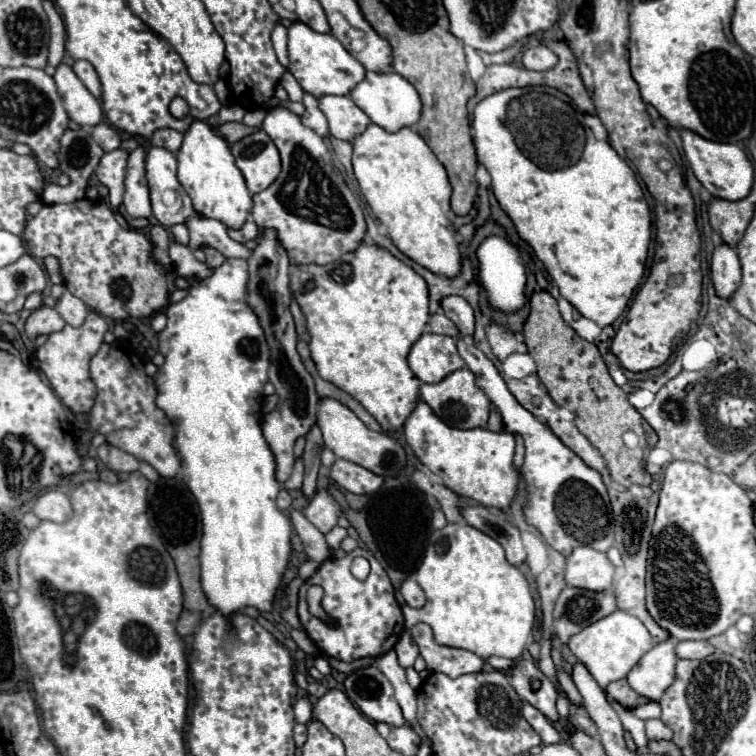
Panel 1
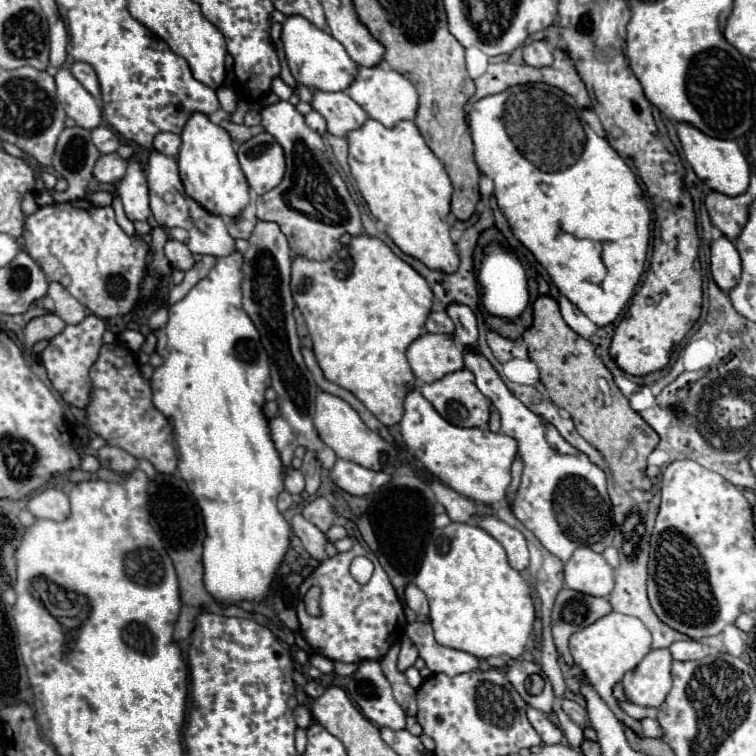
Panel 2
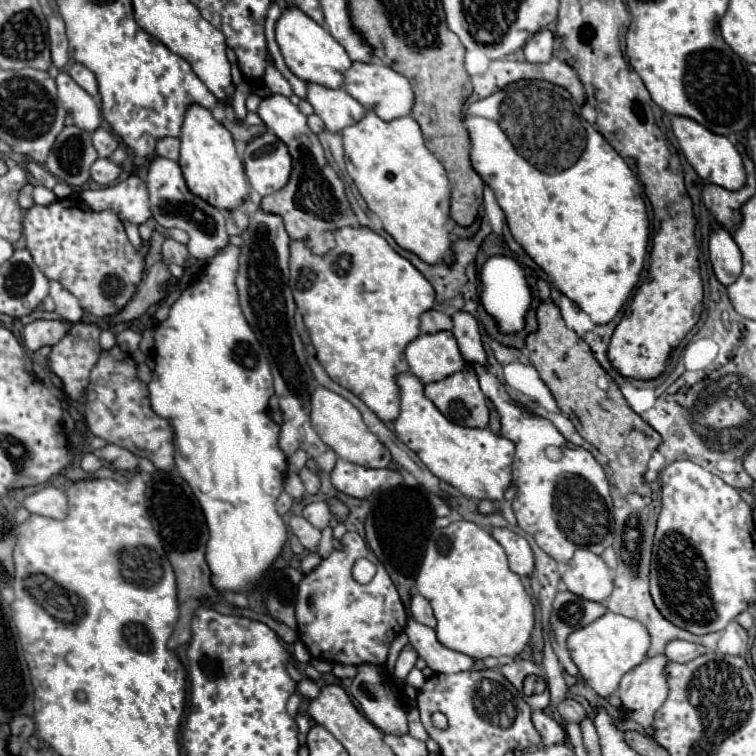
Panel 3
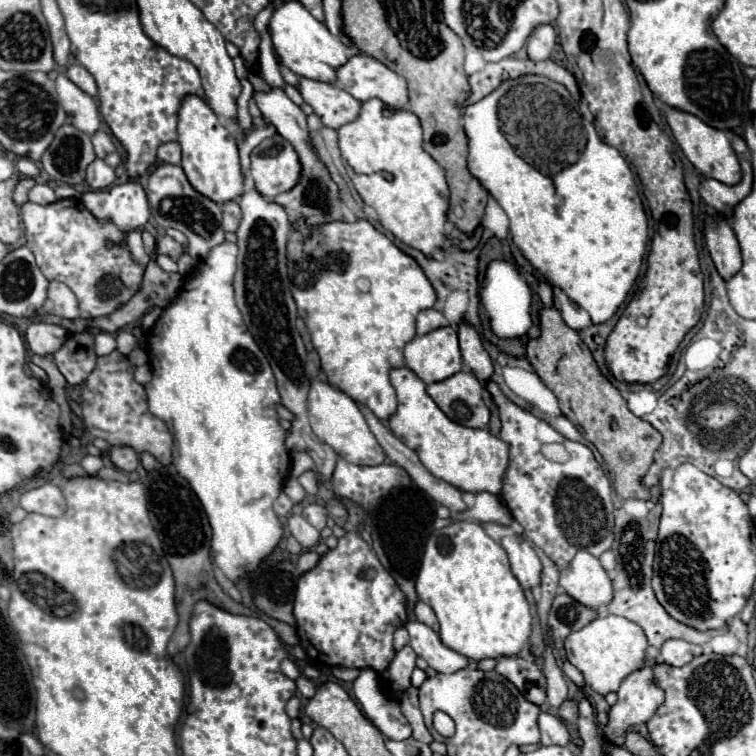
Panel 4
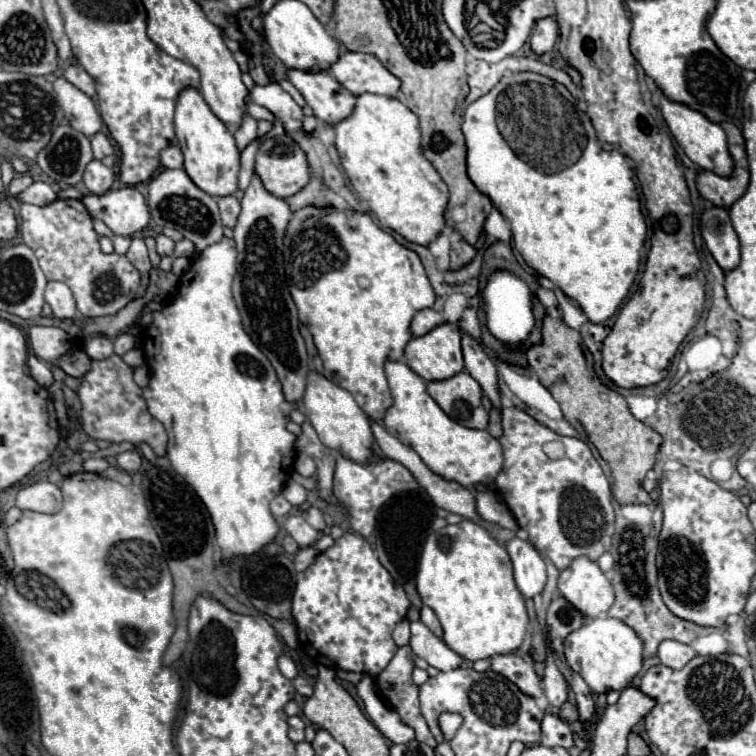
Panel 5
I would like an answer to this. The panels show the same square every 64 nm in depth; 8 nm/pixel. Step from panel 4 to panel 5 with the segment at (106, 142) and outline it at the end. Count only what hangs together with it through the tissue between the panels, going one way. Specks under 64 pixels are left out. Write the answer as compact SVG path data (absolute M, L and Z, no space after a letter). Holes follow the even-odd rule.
M98 132L92 136L92 150L94 150L94 158L102 160L108 154L114 154L114 146L110 142L110 138L104 132Z

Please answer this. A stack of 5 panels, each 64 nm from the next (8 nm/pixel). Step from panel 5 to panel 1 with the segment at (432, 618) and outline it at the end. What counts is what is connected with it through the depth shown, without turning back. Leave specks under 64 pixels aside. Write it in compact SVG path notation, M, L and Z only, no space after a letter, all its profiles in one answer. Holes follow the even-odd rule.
M408 578L408 580L404 580L404 582L402 582L400 592L402 592L402 596L404 596L406 604L408 604L408 606L412 606L412 608L422 608L422 606L424 606L424 602L426 602L424 590L422 590L422 588L418 586L418 582L416 582L416 580L412 580L412 578Z

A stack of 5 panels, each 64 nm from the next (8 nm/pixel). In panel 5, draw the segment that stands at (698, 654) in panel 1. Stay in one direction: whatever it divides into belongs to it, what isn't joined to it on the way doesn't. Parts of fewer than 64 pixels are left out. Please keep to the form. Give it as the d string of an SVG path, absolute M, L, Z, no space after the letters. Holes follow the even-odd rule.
M664 640L658 648L658 658L662 664L670 666L670 668L682 668L686 666L692 658L696 656L696 652L688 646L688 644L680 644L676 640Z

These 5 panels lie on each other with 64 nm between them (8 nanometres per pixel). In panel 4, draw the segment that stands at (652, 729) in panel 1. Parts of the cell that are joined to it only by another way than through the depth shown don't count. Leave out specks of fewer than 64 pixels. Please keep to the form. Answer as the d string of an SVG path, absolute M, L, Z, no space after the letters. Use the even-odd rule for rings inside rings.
M642 666L640 670L628 674L618 690L618 702L610 708L608 724L602 736L618 746L624 744L626 728L634 724L646 724L656 708L664 702L664 690L656 684L652 668Z

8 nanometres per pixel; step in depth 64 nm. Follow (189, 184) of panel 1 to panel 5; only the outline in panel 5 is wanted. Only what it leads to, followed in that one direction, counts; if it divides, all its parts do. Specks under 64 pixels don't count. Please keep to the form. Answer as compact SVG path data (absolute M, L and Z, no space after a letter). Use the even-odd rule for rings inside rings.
M186 88L178 96L176 104L176 138L178 146L184 152L184 170L190 180L210 196L230 196L238 190L238 170L240 170L240 152L236 148L232 132L224 122L214 116L210 106L204 102L202 94L194 88Z

